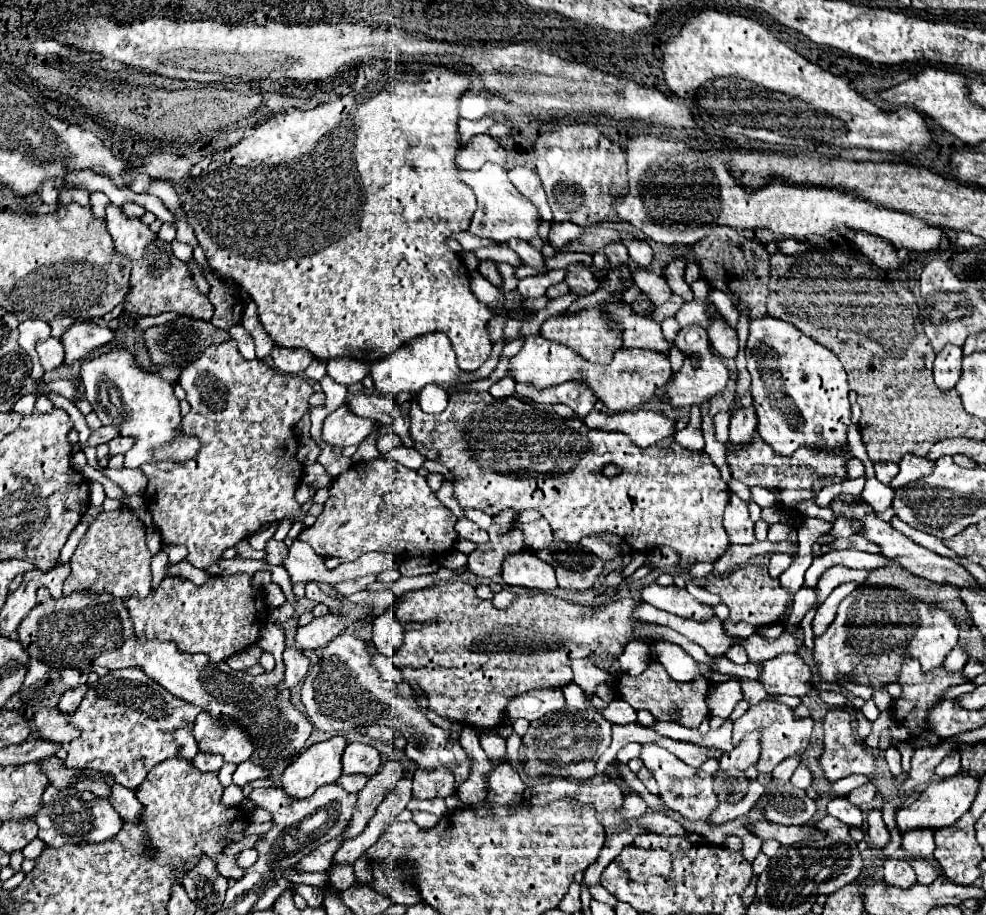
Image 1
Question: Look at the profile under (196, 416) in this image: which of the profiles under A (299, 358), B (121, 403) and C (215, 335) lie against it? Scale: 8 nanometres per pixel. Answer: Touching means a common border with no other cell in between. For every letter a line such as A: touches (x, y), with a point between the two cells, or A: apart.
A: touches (285, 373)
B: touches (173, 460)
C: touches (204, 351)

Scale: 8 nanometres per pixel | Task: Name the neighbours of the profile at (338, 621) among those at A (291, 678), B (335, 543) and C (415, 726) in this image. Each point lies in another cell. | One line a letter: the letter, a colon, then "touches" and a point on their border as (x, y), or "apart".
A: touches (299, 650)
B: apart
C: touches (333, 638)

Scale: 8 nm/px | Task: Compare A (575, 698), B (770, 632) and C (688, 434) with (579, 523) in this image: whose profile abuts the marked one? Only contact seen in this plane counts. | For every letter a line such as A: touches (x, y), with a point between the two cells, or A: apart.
A: apart
B: apart
C: touches (685, 447)

